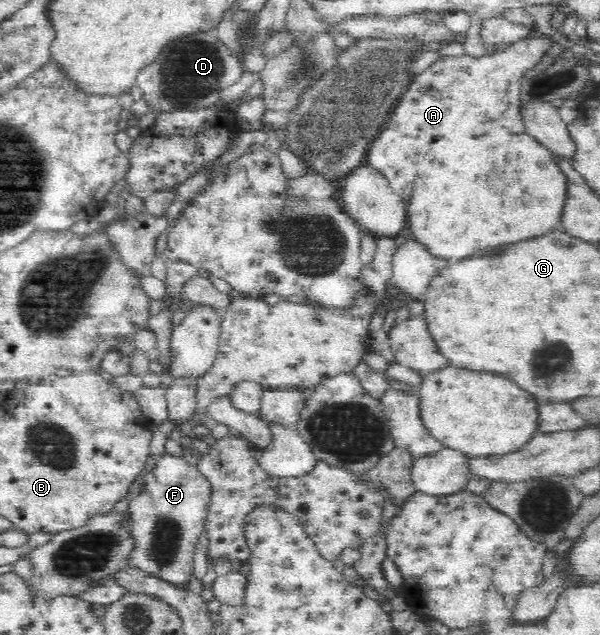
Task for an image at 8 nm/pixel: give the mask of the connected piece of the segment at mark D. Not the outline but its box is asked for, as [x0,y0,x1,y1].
[135,32,244,112]

